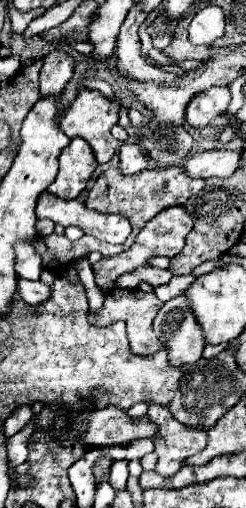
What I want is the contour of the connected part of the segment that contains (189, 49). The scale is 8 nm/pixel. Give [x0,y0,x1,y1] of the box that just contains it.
[164,16,210,60]

